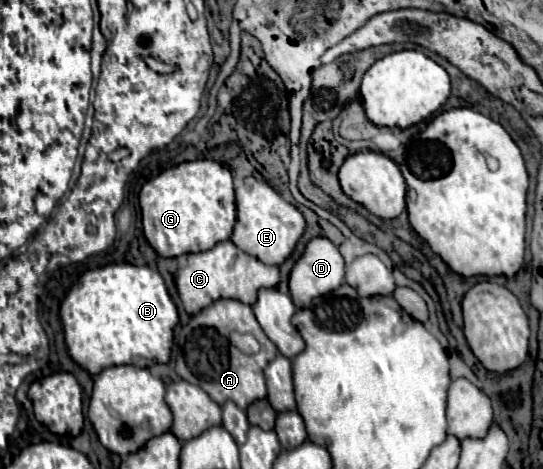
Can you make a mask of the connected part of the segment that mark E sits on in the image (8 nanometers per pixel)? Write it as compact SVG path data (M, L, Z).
M248 177L236 185L236 209L238 219L230 241L234 241L238 249L260 259L266 265L282 265L292 255L296 243L306 229L302 213L294 205L286 203L282 195L276 193L268 183L254 177Z

